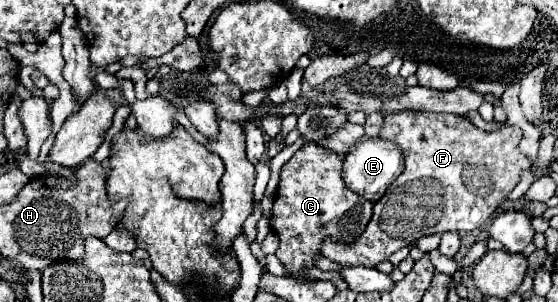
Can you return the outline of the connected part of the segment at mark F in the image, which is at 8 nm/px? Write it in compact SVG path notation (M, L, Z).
M400 111L392 115L384 115L384 125L380 129L380 137L396 143L406 161L404 173L388 187L384 199L374 205L374 213L364 233L354 243L340 243L336 237L324 237L320 245L320 253L336 261L340 265L362 265L374 267L386 261L394 251L402 247L410 247L416 239L424 235L448 233L448 231L474 231L484 225L486 219L500 207L500 201L518 185L522 171L530 169L528 157L518 149L522 139L522 129L506 125L496 131L482 131L474 127L468 119L452 113L416 113L416 111Z

